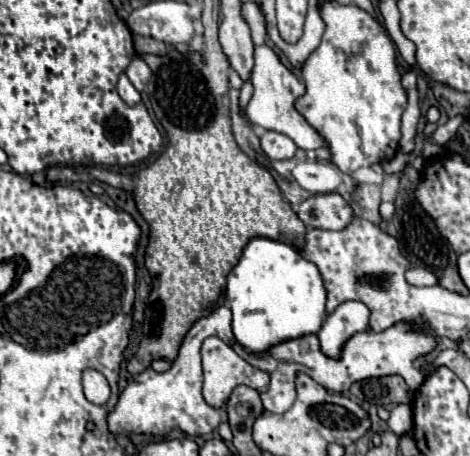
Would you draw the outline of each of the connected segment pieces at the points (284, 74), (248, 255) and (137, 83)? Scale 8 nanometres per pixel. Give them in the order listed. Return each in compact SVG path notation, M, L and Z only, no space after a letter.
M256 46L254 50L254 68L252 68L252 84L254 84L254 94L246 106L246 116L252 120L252 124L262 126L272 132L286 134L288 138L294 140L294 144L300 150L316 150L326 146L324 138L304 120L304 116L294 108L296 98L304 94L304 86L300 80L280 62L276 52L272 48Z
M254 238L244 248L240 262L228 274L226 296L232 310L232 332L248 352L268 352L272 346L300 336L318 334L324 322L326 290L318 268L288 244Z
M136 56L136 58L130 62L130 66L126 68L126 74L128 74L130 82L134 84L134 88L136 88L136 90L142 90L142 88L148 84L148 80L150 80L152 70L148 68L148 64L146 64L142 58Z

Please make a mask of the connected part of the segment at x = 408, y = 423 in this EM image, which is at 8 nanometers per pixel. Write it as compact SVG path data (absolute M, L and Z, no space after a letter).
M406 404L396 406L396 408L390 412L388 426L390 426L396 434L402 434L402 432L410 430L410 428L412 428L412 410L410 410L410 406L406 406Z

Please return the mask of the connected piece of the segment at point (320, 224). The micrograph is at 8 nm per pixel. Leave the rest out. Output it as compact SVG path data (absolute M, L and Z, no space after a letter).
M316 194L298 208L298 218L318 230L344 230L354 218L350 204L340 194Z

